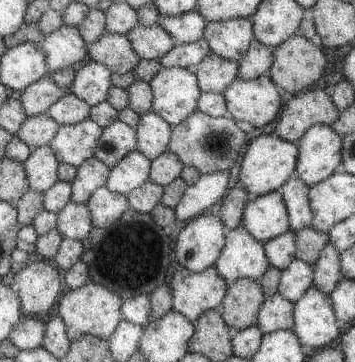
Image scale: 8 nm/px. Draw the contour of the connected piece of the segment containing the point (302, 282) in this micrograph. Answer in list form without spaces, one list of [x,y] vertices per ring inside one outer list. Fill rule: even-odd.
[[[293,259],[280,271],[277,294],[294,303],[312,285],[312,265]]]

